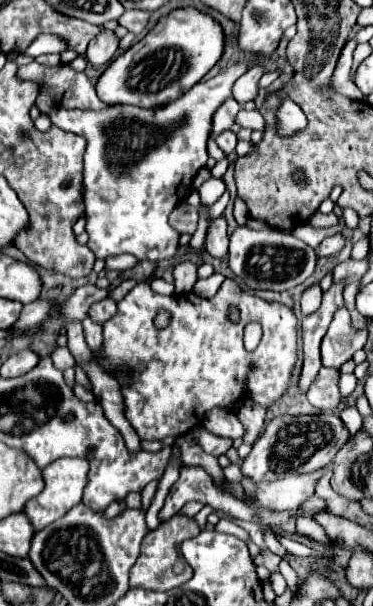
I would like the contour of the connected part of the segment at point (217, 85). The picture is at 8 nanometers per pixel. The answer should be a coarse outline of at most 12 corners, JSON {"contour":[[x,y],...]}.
{"contour":[[245,58],[177,102],[51,112],[87,140],[95,258],[173,258]]}

